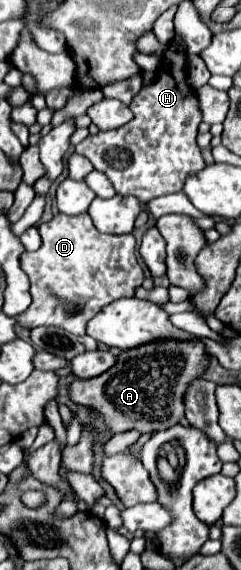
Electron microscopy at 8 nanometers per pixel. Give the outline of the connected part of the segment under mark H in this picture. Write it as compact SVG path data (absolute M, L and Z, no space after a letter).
M173 37L153 83L133 97L129 109L133 111L133 119L127 125L87 135L75 147L77 153L89 153L93 167L111 179L119 195L135 195L141 203L183 191L185 177L205 169L205 159L197 145L201 109L187 83L187 53L181 37Z

